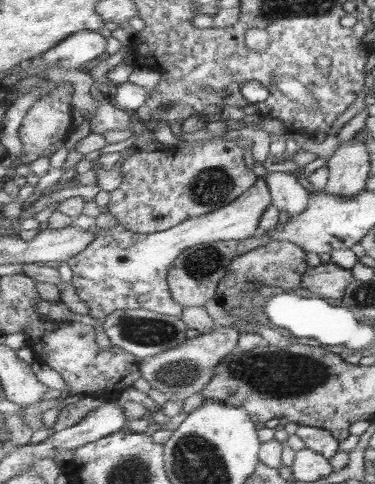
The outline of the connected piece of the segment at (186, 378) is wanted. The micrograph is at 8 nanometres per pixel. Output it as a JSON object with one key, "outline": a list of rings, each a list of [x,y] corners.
{"outline":[[[221,326],[210,333],[190,338],[190,341],[186,341],[174,349],[140,359],[139,370],[142,377],[152,388],[165,395],[170,395],[169,400],[162,406],[162,412],[168,417],[182,414],[182,407],[184,407],[182,403],[188,397],[192,397],[194,393],[201,393],[211,382],[215,376],[216,366],[238,348],[238,339],[240,339],[240,330],[232,326]]]}

